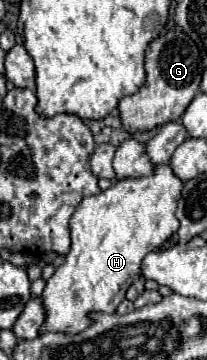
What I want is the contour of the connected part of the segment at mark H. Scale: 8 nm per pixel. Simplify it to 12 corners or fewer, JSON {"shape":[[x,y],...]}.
{"shape":[[168,164],[82,200],[40,332],[116,312],[178,230]]}

